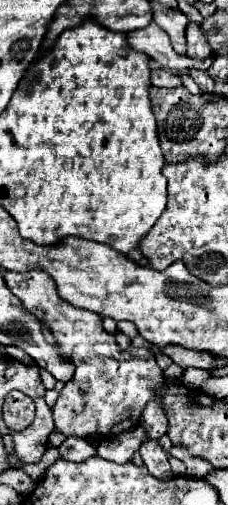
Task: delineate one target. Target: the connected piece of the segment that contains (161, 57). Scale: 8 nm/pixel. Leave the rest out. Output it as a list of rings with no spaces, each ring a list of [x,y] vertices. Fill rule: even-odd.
[[[148,24],[142,30],[134,30],[128,34],[128,42],[134,50],[148,54],[152,60],[156,60],[166,70],[198,69],[207,70],[212,65],[212,57],[198,62],[188,56],[176,54],[168,34],[158,28],[158,24]]]

